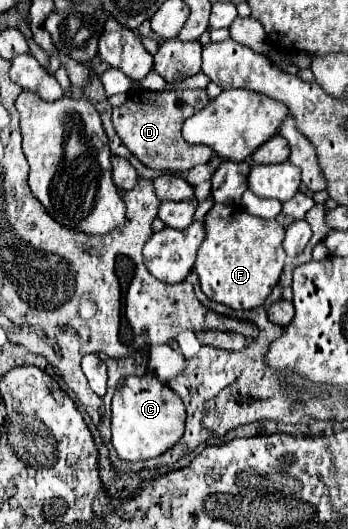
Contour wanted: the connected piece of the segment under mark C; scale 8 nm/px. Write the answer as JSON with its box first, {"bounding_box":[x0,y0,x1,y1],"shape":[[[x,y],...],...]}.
{"bounding_box":[113,374,185,460],"shape":[[[155,374],[127,376],[115,390],[113,396],[113,446],[123,460],[145,460],[167,452],[181,436],[185,428],[185,406],[179,394],[167,384],[157,380]]]}

